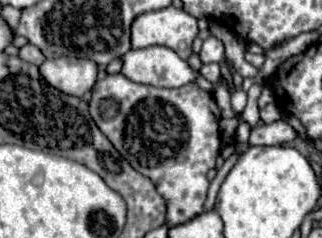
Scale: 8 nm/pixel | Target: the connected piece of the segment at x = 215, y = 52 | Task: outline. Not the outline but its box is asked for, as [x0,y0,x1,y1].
[199,36,225,64]

